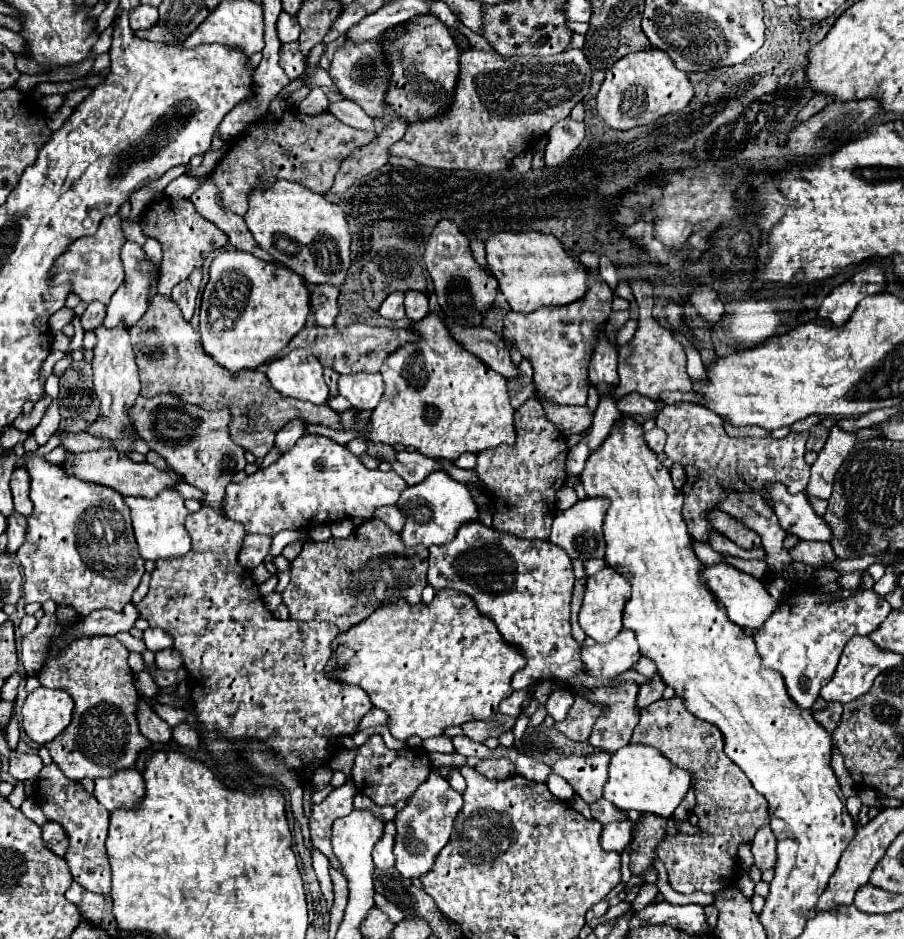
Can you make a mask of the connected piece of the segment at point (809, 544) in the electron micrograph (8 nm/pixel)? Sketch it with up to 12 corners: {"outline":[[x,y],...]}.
{"outline":[[799,541],[793,561],[825,567],[835,553],[829,543]]}

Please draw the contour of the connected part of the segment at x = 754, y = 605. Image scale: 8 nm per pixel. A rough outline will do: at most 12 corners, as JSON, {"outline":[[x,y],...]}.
{"outline":[[717,563],[701,579],[735,625],[757,633],[777,611],[761,581]]}

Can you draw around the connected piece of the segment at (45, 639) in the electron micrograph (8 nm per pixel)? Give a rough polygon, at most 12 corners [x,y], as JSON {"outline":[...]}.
{"outline":[[43,603],[37,629],[23,639],[21,661],[29,677],[39,671],[55,631],[57,604]]}

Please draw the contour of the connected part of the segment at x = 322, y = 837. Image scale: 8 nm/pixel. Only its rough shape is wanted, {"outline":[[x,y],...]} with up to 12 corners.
{"outline":[[349,779],[309,815],[311,843],[343,874],[331,853],[331,825],[353,809]]}

